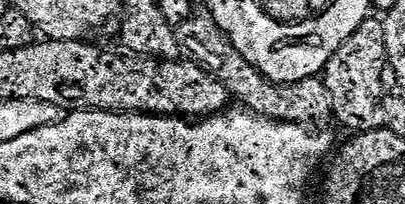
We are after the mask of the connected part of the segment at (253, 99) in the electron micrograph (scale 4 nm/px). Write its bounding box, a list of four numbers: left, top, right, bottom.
[175,18,333,126]

